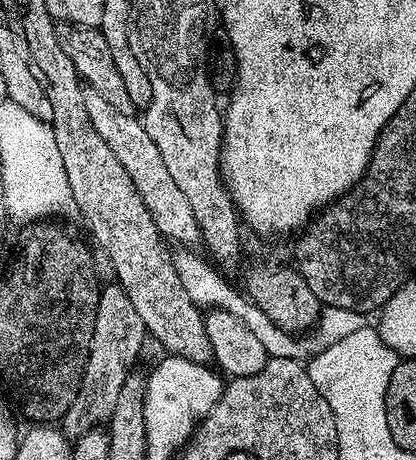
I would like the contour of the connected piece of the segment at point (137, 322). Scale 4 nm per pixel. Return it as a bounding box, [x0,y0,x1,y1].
[60,283,148,439]

